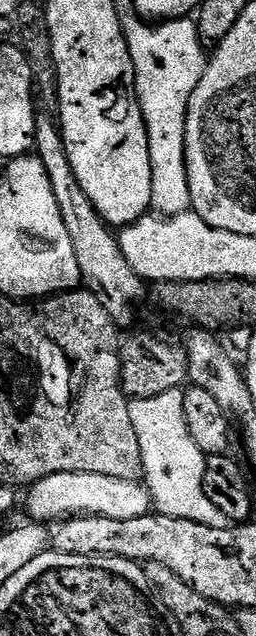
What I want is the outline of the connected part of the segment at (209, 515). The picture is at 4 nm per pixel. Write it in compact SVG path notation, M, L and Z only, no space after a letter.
M183 389L165 391L165 395L149 399L132 400L130 407L133 431L137 431L137 443L143 456L143 477L154 508L177 519L189 519L209 527L228 528L227 517L221 515L217 507L213 507L205 493L203 476L207 457L197 447L197 443L193 443L193 435L189 435L189 423L185 423Z

